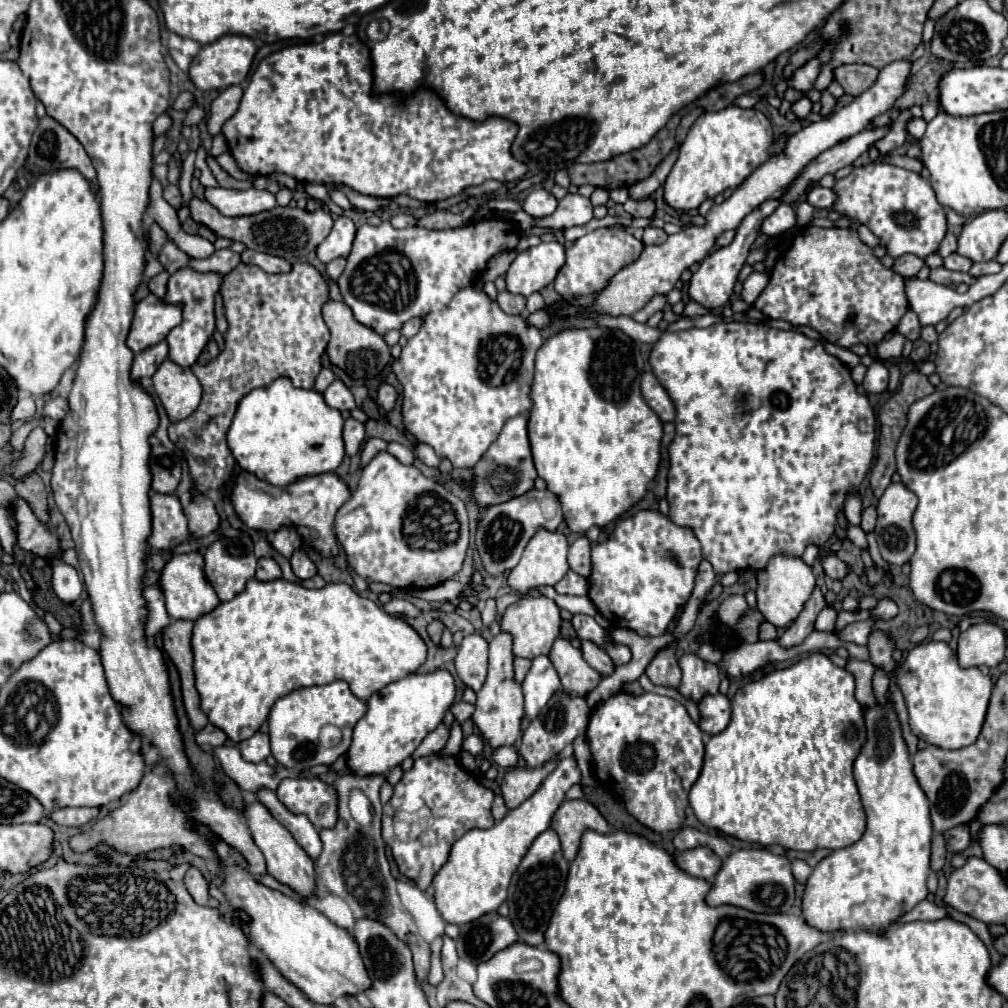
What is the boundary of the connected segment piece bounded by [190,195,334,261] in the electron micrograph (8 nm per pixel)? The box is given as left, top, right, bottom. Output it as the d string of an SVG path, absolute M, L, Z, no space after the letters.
M192 195L190 199L190 215L194 221L204 223L210 227L218 237L228 237L234 241L242 241L248 249L254 251L264 251L276 257L284 257L288 261L294 261L298 257L306 257L312 249L316 249L332 231L332 217L324 209L318 209L314 213L296 209L296 207L274 207L256 215L246 215L246 217L226 217L220 215L220 211L210 205L206 199L198 199Z

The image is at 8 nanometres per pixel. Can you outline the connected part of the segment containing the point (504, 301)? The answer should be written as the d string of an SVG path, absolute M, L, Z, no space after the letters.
M502 291L496 297L498 305L502 307L502 311L510 313L510 315L520 315L526 307L526 297L524 295L512 295L510 291Z

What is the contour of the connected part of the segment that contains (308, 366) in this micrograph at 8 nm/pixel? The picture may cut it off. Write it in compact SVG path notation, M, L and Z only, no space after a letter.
M242 263L232 273L224 275L220 293L224 299L224 315L228 321L228 331L224 333L224 349L218 353L216 359L208 361L206 365L202 363L192 365L192 371L204 389L200 407L188 419L180 423L172 423L168 429L170 437L178 439L178 447L182 449L186 457L186 463L188 463L188 469L190 469L190 475L194 479L198 493L206 493L210 489L222 487L234 471L236 461L226 443L226 431L232 423L238 401L248 391L270 385L274 379L282 375L290 377L296 387L312 389L322 369L320 357L330 339L330 331L322 319L322 305L328 301L328 287L326 287L326 279L312 265L296 263L290 273L270 275L266 271L260 271L260 267L256 265Z

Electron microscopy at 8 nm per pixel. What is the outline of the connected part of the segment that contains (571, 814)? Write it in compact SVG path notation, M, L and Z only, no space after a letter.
M586 799L564 801L554 813L550 827L558 833L558 837L562 835L562 855L566 861L572 861L576 857L584 829L594 829L598 833L610 831L610 825L606 823L606 819Z

